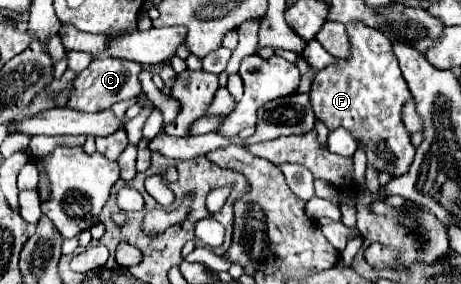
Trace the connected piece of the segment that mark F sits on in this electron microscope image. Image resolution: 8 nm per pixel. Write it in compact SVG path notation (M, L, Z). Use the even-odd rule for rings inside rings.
M352 23L348 25L348 35L350 57L336 59L334 65L316 71L312 77L310 103L316 121L324 123L330 131L338 127L348 129L356 143L364 147L368 165L378 173L386 171L392 173L392 177L400 177L408 173L414 159L414 145L400 119L400 109L412 95L404 77L400 77L400 65L392 53L392 43L382 31Z

